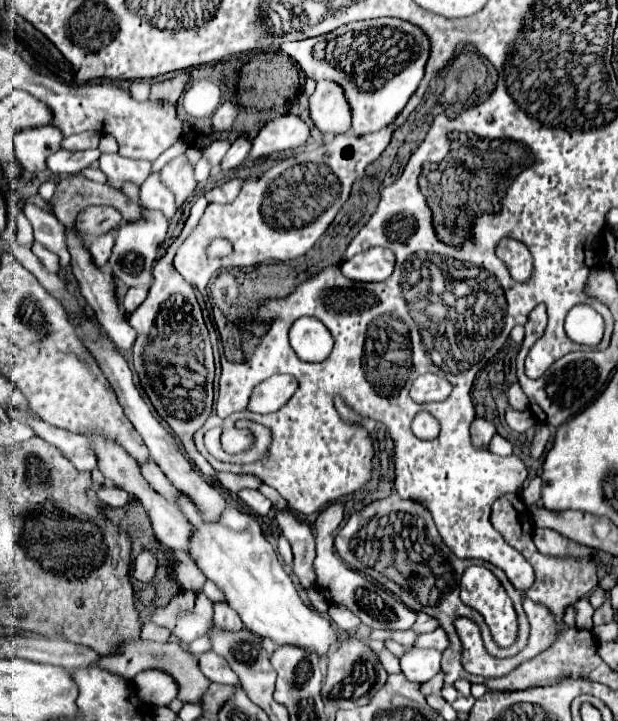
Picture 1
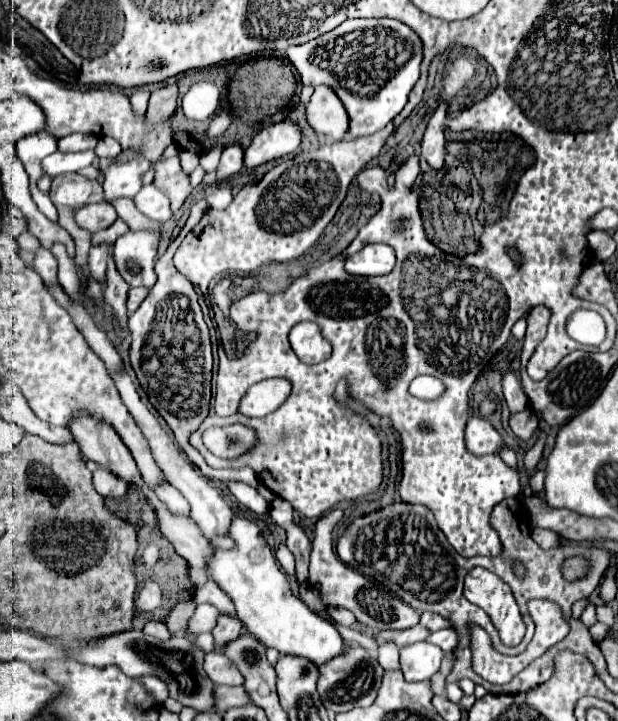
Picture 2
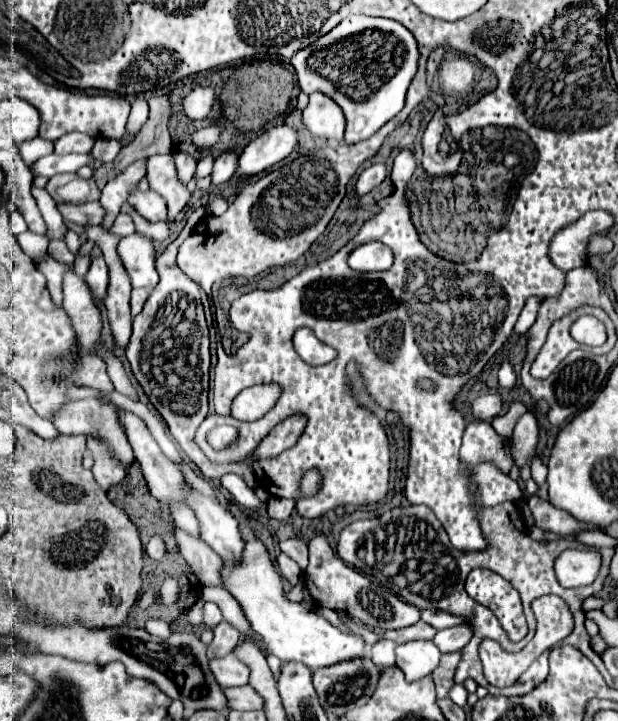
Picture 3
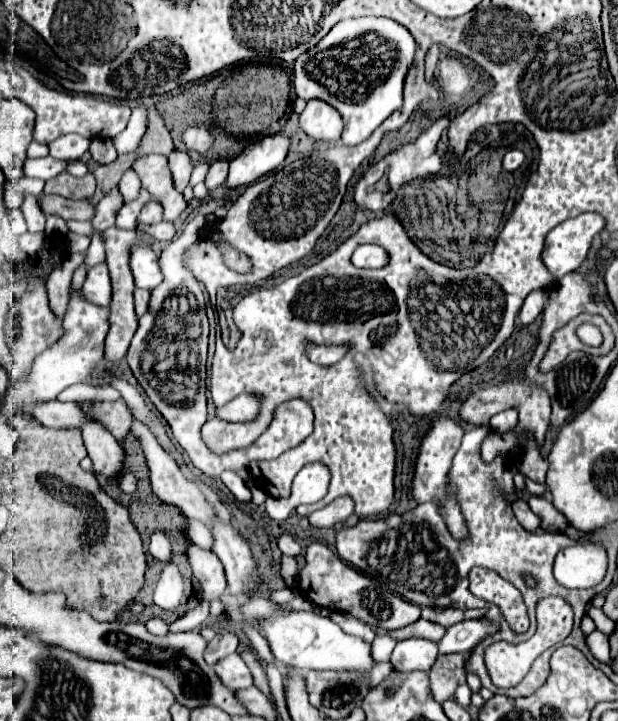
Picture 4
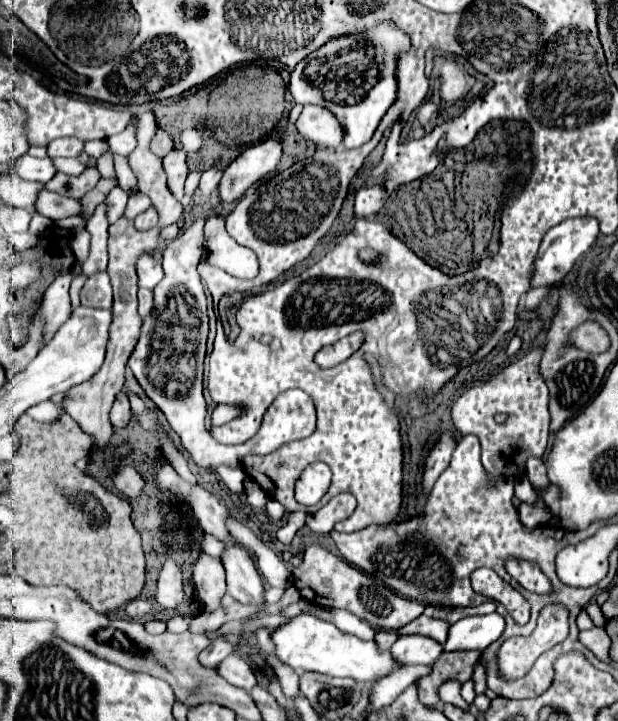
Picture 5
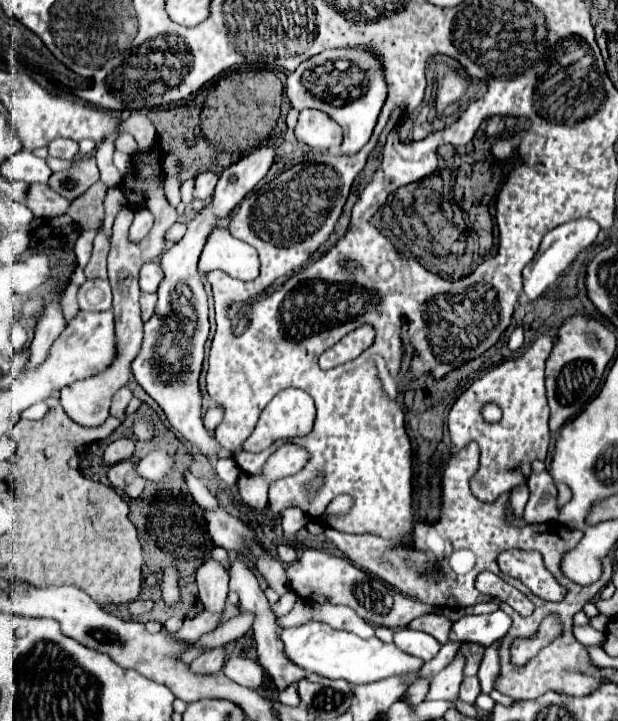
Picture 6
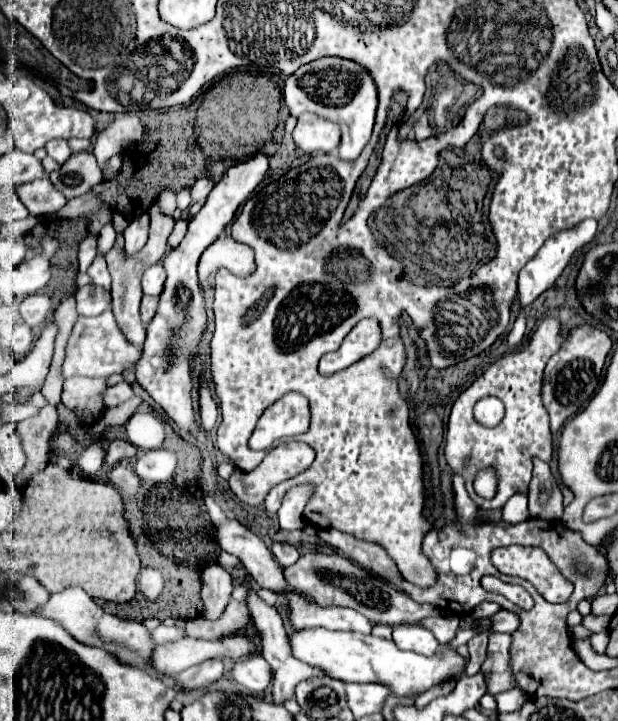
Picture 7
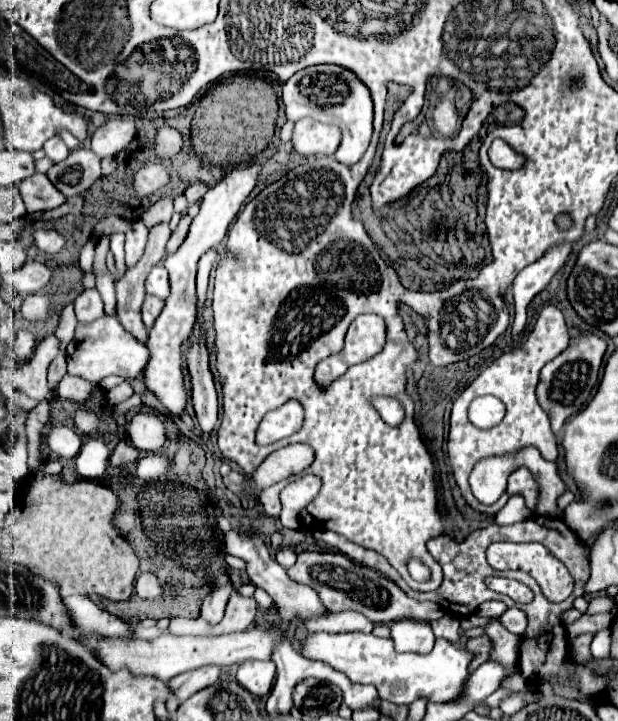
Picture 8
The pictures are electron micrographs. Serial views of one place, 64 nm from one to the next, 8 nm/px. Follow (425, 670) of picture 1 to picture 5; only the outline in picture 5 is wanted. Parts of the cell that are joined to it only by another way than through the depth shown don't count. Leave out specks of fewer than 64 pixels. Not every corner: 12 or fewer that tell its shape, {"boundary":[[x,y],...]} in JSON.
{"boundary":[[398,636],[392,654],[402,666],[432,664],[442,646],[428,636]]}

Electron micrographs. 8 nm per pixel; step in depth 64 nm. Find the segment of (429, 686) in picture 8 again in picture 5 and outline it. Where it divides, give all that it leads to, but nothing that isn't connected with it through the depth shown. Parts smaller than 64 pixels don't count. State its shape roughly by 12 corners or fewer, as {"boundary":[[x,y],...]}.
{"boundary":[[316,616],[272,632],[276,656],[362,684],[400,668],[388,650]]}

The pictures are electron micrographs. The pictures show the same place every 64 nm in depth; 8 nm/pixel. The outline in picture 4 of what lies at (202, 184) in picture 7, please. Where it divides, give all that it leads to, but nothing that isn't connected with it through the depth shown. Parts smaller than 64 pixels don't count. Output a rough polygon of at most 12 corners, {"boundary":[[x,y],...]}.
{"boundary":[[214,162],[206,174],[208,190],[224,184],[228,162]]}

